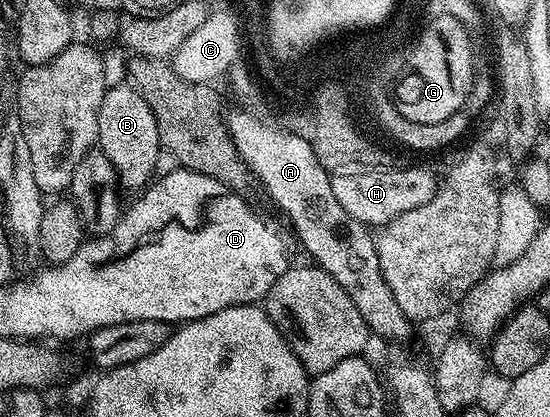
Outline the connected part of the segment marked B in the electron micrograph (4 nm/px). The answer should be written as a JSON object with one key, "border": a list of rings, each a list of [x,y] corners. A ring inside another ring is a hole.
{"border":[[[112,85],[104,93],[103,103],[99,109],[97,146],[113,164],[118,185],[124,191],[127,189],[139,192],[152,181],[151,173],[154,172],[155,165],[159,162],[161,147],[157,120],[153,120],[153,112],[149,104],[145,104],[145,100],[139,95],[134,85],[126,85]]]}

